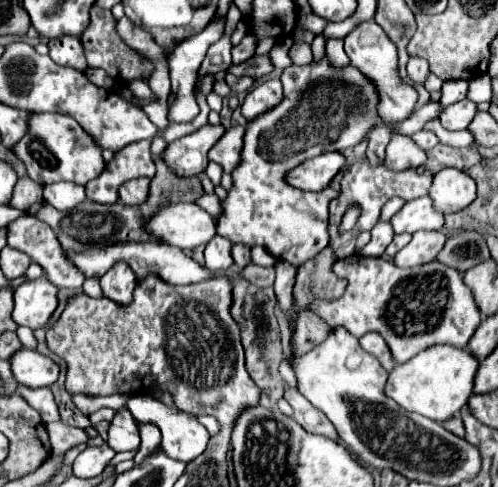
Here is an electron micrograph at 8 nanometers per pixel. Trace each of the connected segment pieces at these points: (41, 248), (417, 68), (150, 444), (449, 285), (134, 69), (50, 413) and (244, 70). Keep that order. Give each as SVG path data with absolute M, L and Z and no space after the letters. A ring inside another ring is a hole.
M22 216L22 218L14 220L14 222L10 222L8 224L8 246L16 248L16 250L20 250L24 254L28 254L34 262L38 262L44 268L48 280L54 286L74 290L80 290L82 288L85 280L84 275L82 272L78 272L78 268L66 256L66 252L58 244L58 238L54 236L54 232L50 232L50 226L48 224L42 224L38 218L34 218L34 216ZM76 284L80 284L80 286L76 286Z
M410 56L406 70L408 70L408 76L412 78L412 82L420 82L422 84L426 74L428 74L428 64L420 56Z
M140 423L139 435L141 443L133 459L135 464L142 463L144 458L158 447L161 441L161 434L158 427L150 423Z
M354 254L348 256L346 260L336 260L332 272L348 282L344 296L336 302L314 302L312 310L322 320L326 320L330 328L342 324L354 336L364 336L366 332L378 332L386 340L396 364L402 364L412 356L416 356L418 352L436 344L450 344L456 348L464 348L482 320L470 290L462 282L462 274L438 260L414 268L398 268L396 264L390 264L382 258L362 258L360 254Z
M94 6L90 10L90 24L86 28L86 32L82 32L80 40L86 52L86 62L90 68L104 68L108 72L108 76L112 78L122 78L122 80L132 80L132 78L142 78L144 72L152 72L152 62L142 60L140 52L128 48L116 34L114 30L116 20L112 18L110 10L102 10L98 6Z
M20 386L20 394L30 406L34 406L40 412L44 422L58 422L60 420L58 406L54 402L54 396L52 396L50 388L32 390L32 388L26 388L26 386Z
M270 54L264 56L252 56L250 60L238 64L238 66L230 66L228 72L236 74L236 76L252 76L252 78L262 78L266 74L270 74L274 70L272 62L270 62Z

